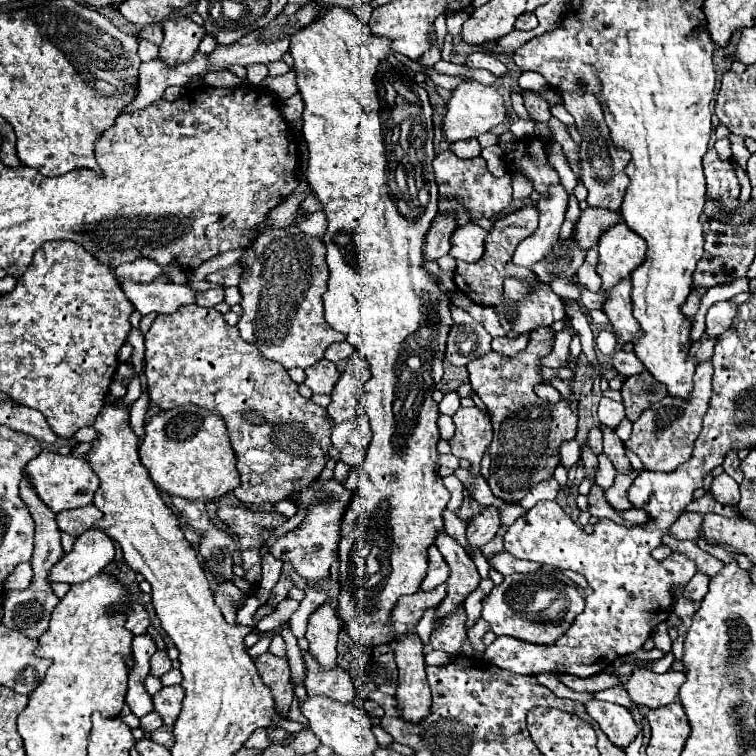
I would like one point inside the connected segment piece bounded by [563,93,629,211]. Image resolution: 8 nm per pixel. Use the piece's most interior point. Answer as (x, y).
(602, 164)

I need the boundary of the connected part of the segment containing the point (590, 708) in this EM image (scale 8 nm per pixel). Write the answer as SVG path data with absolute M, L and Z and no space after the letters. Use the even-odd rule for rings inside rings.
M599 699L585 703L585 707L587 707L587 713L599 723L601 731L613 741L617 749L625 751L635 741L639 727L635 725L631 713L625 707L599 701Z

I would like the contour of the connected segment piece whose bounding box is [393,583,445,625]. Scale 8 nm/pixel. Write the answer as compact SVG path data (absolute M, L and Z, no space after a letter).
M445 583L435 587L433 591L417 591L413 595L403 595L393 609L393 621L415 625L423 617L425 609L437 607L441 599L445 599Z

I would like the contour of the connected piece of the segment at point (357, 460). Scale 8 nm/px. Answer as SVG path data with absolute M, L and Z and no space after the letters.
M347 445L343 451L341 451L341 461L349 467L363 467L365 463L365 451L363 449L357 449L353 445Z

